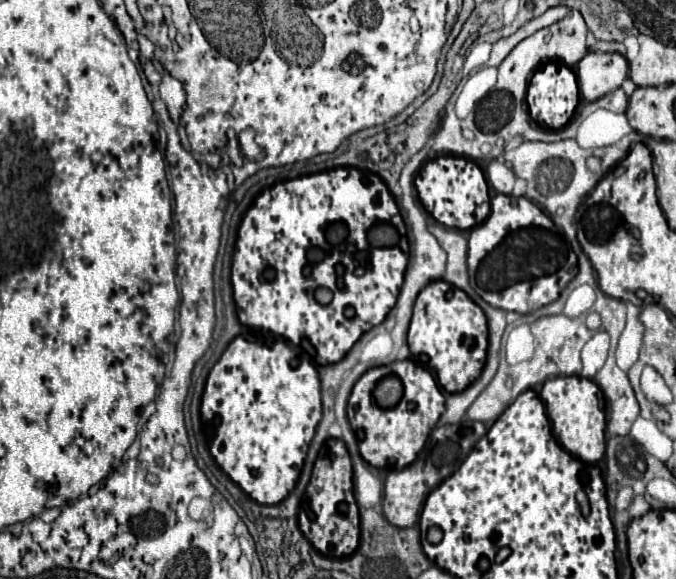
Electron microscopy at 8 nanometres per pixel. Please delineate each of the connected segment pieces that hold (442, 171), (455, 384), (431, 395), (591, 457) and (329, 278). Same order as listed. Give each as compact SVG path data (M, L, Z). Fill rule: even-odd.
M440 155L436 159L430 159L416 175L414 186L422 207L446 227L468 231L472 227L478 227L490 213L488 183L482 169L472 159L454 155Z
M432 281L420 291L420 295L416 299L414 317L412 317L410 331L408 331L408 345L410 345L412 355L426 355L428 357L432 371L436 373L440 385L448 393L464 391L480 375L484 361L486 361L486 347L488 347L486 317L484 317L482 309L472 299L468 299L468 295L464 291L454 289L446 281Z
M416 359L398 361L398 363L392 363L388 369L392 375L398 375L402 379L404 395L396 407L382 409L382 407L374 405L374 401L372 401L374 381L384 377L384 375L380 375L380 369L382 367L368 369L358 379L358 383L354 385L348 399L347 407L352 429L364 433L364 439L358 443L362 459L368 461L376 469L396 471L396 469L408 467L416 459L418 451L422 449L422 443L428 439L430 431L434 429L436 421L440 419L440 415L444 411L444 395L428 367L420 365Z
M570 375L570 377L552 377L542 385L540 399L546 407L546 415L552 423L552 431L560 445L574 457L584 463L596 463L604 455L606 437L606 413L604 413L604 395L600 387L584 377Z
M338 167L264 189L238 227L232 259L232 289L240 323L270 331L292 345L308 339L316 349L316 365L338 363L352 345L366 331L380 325L394 307L408 263L408 255L398 245L378 251L378 247L366 243L366 231L370 231L374 223L402 223L402 217L386 183L382 183L378 175L370 175L370 171ZM318 287L332 291L334 297L328 305L316 301L314 291Z

